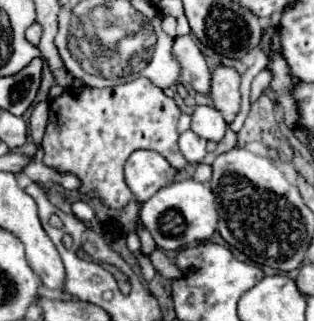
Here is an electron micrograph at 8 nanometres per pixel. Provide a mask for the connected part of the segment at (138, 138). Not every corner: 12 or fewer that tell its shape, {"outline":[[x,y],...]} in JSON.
{"outline":[[150,79],[50,101],[44,165],[124,207],[136,149],[176,171],[180,109]]}

